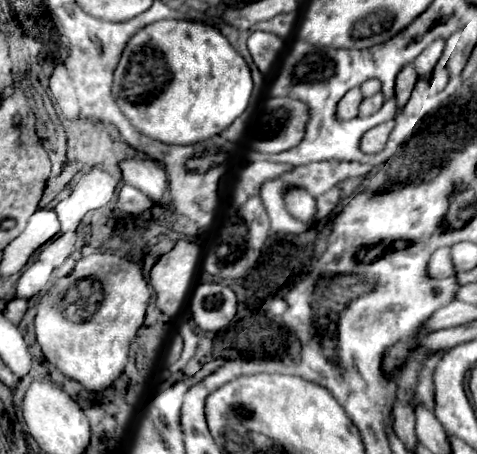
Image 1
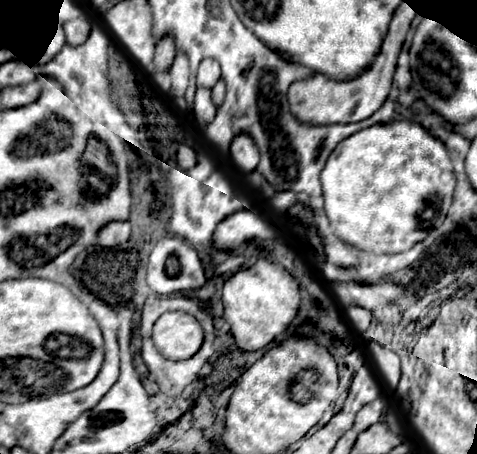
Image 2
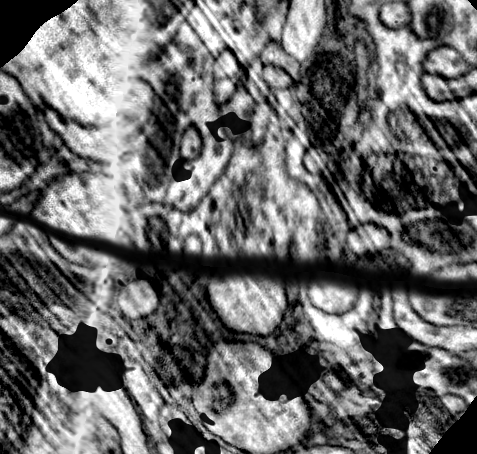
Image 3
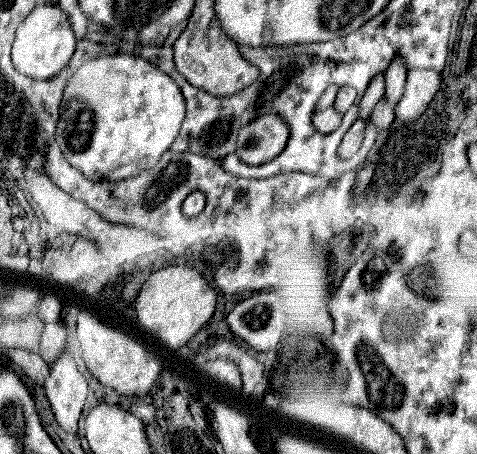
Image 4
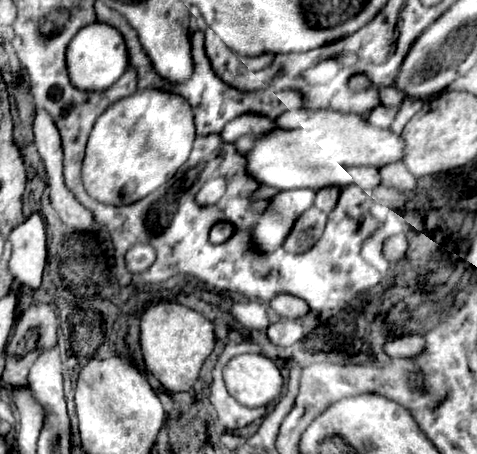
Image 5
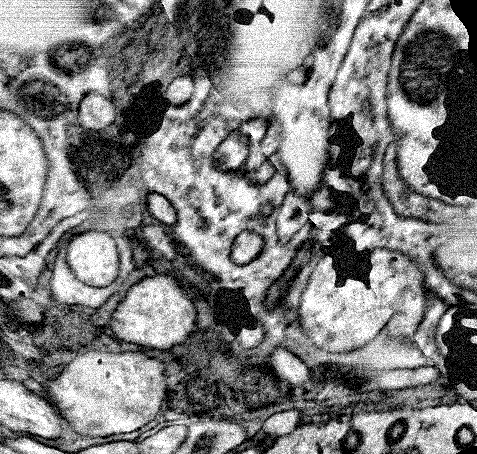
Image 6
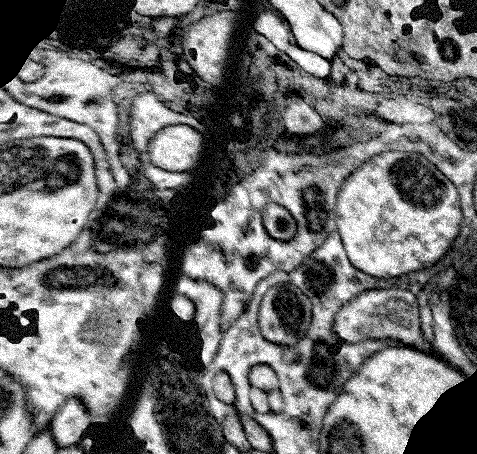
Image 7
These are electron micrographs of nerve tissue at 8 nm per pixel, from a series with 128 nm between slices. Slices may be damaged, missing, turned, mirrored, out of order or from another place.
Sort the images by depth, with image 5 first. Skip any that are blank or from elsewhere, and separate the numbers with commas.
5, 6, 3, 2, 4, 7, 1

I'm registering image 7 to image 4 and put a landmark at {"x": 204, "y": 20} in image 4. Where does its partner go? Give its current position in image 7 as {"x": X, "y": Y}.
{"x": 419, "y": 333}

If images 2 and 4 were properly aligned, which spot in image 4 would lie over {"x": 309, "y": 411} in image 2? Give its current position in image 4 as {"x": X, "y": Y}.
{"x": 94, "y": 338}

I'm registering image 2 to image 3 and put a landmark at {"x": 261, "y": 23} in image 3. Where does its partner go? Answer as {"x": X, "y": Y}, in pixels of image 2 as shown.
{"x": 171, "y": 47}

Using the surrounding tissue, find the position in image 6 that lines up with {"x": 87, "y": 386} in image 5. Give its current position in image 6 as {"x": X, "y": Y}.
{"x": 134, "y": 415}

